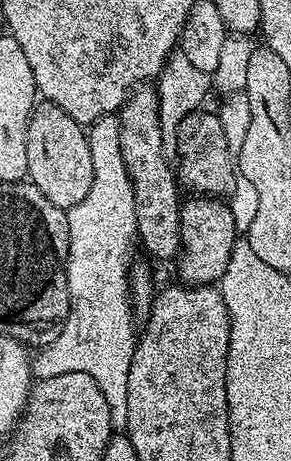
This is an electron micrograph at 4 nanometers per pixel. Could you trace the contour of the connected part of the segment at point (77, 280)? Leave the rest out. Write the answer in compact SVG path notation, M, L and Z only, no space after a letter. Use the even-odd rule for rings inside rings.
M104 115L99 126L104 127L105 143L100 139L91 140L94 185L90 193L86 193L84 200L78 201L78 205L74 205L67 212L70 313L64 322L62 333L58 333L52 343L35 352L32 359L32 374L37 380L42 380L46 377L58 377L58 373L90 373L90 377L98 381L98 389L102 389L106 405L110 405L113 432L120 433L128 426L126 381L130 377L130 365L138 342L138 327L135 327L137 324L132 313L132 299L128 296L128 273L134 259L131 251L132 246L135 248L138 243L136 206L132 178L129 177L126 165L122 161L122 149L118 138L120 120L116 115Z

